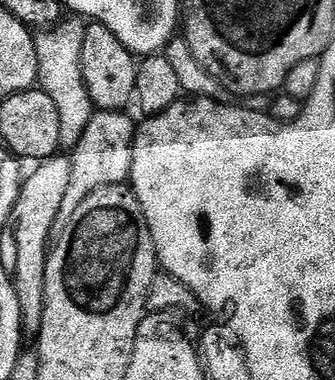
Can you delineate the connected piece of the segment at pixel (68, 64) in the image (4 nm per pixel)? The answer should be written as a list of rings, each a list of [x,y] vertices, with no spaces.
[[[56,26],[51,30],[44,30],[36,36],[36,50],[38,52],[38,81],[39,87],[58,106],[60,130],[65,141],[75,142],[80,139],[80,133],[88,125],[94,111],[90,94],[86,90],[86,82],[82,78],[80,65],[80,38],[81,33],[71,32],[65,26]]]

